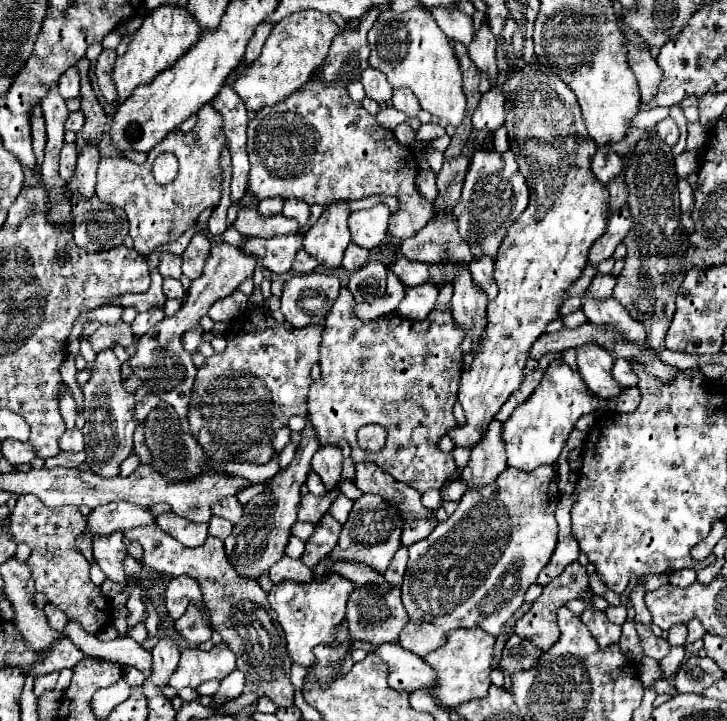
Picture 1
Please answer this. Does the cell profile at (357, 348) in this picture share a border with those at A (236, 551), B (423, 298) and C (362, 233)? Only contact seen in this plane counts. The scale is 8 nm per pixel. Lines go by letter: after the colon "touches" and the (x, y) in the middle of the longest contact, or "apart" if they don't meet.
A: touches (314, 430)
B: touches (411, 319)
C: apart

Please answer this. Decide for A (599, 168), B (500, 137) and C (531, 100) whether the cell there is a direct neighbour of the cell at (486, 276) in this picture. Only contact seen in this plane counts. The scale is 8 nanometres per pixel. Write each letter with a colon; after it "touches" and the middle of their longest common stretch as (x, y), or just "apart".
A: apart
B: apart
C: touches (495, 282)

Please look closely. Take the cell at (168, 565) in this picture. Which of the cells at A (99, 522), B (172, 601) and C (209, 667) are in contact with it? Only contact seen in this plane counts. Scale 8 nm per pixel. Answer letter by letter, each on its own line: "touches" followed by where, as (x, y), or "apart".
A: touches (139, 526)
B: touches (200, 589)
C: touches (232, 651)

